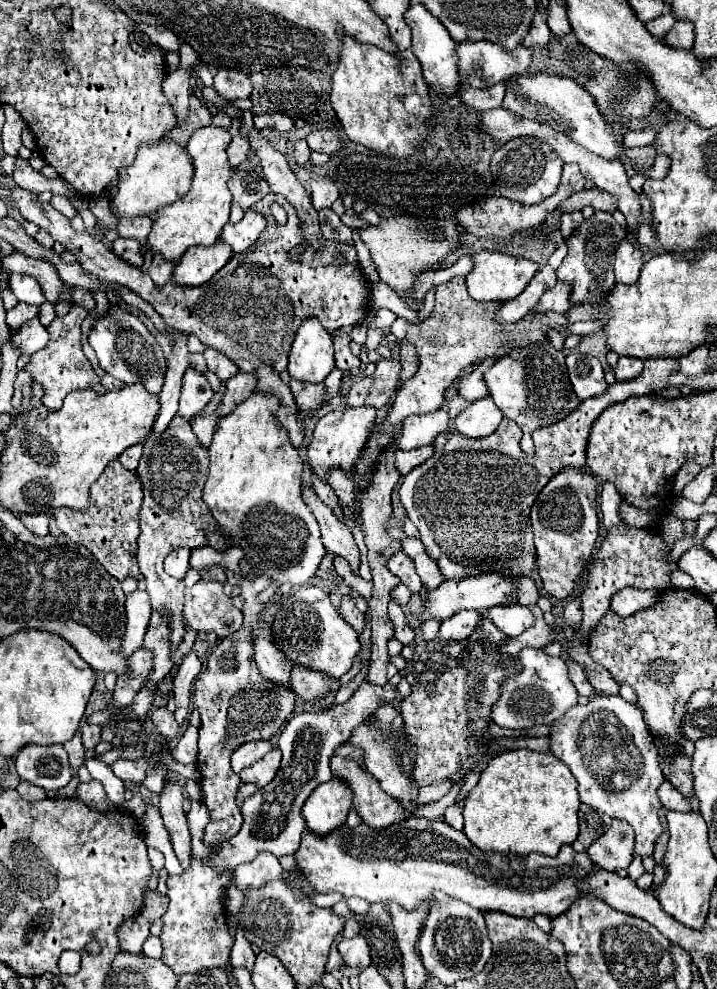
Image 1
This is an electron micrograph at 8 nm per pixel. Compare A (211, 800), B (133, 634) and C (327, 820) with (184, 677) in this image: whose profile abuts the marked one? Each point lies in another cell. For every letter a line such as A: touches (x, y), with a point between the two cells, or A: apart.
A: touches (194, 683)
B: apart
C: apart

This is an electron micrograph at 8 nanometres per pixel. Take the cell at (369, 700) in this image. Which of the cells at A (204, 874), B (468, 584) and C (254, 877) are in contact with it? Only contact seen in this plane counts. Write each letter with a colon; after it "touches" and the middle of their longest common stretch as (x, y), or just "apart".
A: touches (211, 866)
B: apart
C: touches (255, 857)

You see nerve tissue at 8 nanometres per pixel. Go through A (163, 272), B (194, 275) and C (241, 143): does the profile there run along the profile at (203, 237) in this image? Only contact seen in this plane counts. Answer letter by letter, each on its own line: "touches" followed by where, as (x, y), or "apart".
A: touches (164, 257)
B: touches (197, 245)
C: touches (227, 154)

